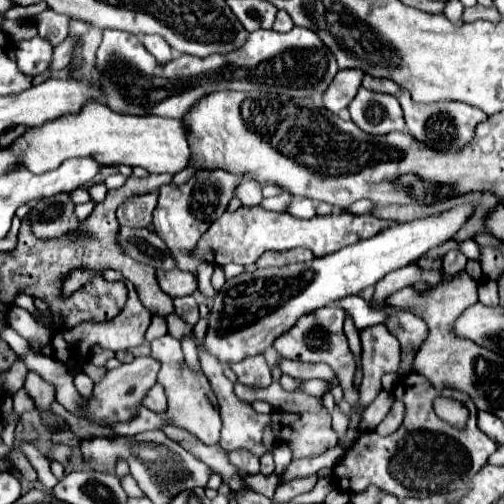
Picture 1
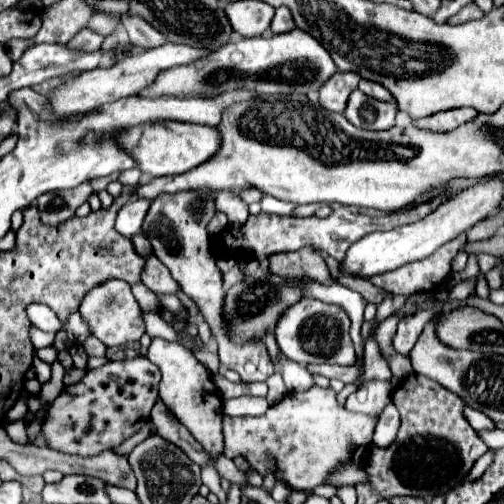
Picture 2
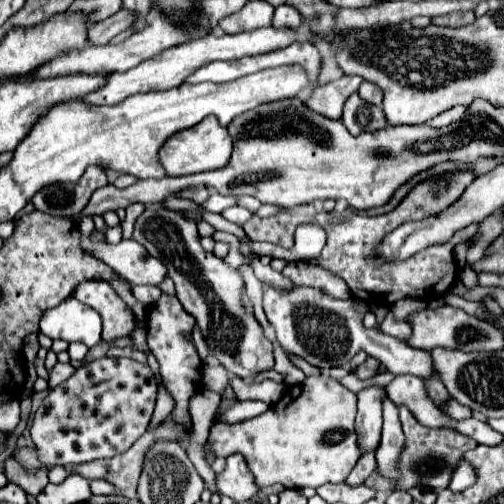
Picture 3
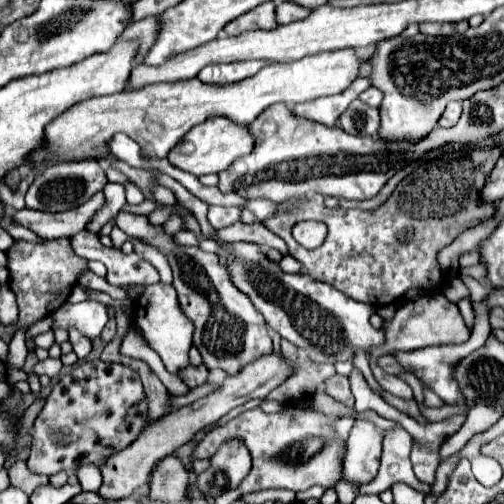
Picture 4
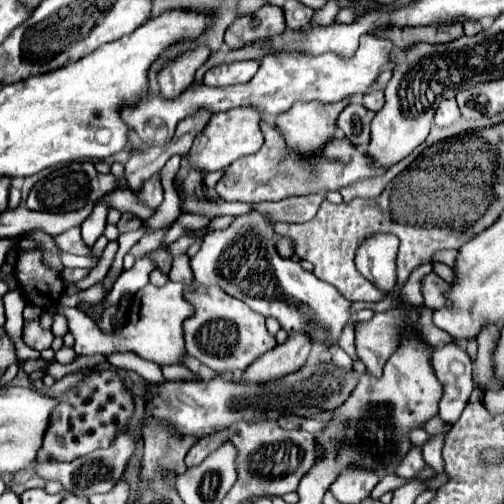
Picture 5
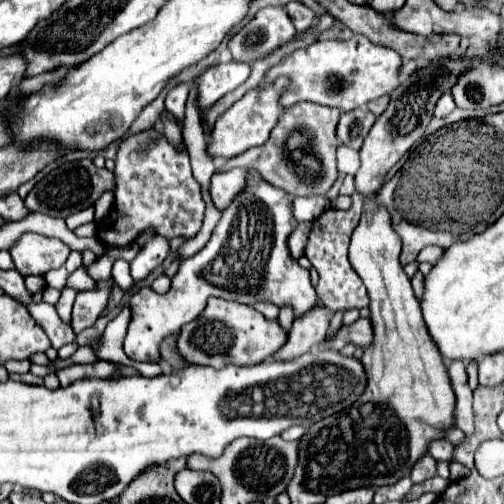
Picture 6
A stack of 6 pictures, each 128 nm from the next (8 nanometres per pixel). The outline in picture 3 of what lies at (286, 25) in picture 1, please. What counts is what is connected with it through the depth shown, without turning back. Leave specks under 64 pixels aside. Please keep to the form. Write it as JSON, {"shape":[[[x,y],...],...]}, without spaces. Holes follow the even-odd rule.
{"shape":[[[278,6],[274,12],[274,28],[298,28],[302,24],[300,14],[292,6]]]}

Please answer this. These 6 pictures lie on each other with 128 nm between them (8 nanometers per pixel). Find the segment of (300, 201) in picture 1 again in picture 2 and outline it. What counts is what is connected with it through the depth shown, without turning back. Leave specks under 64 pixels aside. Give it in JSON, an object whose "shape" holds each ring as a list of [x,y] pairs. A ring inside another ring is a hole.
{"shape":[[[264,196],[260,202],[264,212],[272,212],[272,214],[284,214],[284,216],[294,216],[294,210],[298,208],[298,204],[290,204],[290,202],[282,202],[278,198],[272,196]]]}

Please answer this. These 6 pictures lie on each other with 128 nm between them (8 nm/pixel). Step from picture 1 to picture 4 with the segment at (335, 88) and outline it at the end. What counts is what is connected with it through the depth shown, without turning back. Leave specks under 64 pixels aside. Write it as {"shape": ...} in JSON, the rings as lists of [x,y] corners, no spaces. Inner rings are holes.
{"shape":[[[356,78],[344,92],[334,94],[334,96],[324,96],[324,98],[316,98],[312,102],[304,102],[304,104],[296,104],[294,110],[296,114],[326,124],[326,126],[334,126],[336,120],[340,118],[340,114],[348,108],[348,104],[358,98],[360,92],[364,92],[364,88],[370,88],[370,80],[368,78]]]}

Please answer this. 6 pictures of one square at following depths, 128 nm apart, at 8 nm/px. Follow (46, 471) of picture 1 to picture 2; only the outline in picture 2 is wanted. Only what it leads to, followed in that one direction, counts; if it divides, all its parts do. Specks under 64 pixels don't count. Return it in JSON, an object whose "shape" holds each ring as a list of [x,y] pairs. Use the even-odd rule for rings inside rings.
{"shape":[[[12,422],[10,426],[6,426],[6,432],[10,434],[10,438],[16,444],[22,444],[22,446],[28,446],[30,444],[30,440],[26,436],[26,424],[24,422]]]}

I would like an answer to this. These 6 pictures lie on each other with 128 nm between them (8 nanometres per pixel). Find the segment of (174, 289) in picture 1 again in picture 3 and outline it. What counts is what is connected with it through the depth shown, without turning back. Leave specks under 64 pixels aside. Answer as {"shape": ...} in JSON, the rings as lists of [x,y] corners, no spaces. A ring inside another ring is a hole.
{"shape":[[[92,216],[80,218],[80,232],[82,232],[82,246],[92,252],[96,258],[112,266],[122,278],[126,278],[130,284],[152,284],[160,286],[166,278],[164,264],[150,256],[142,244],[138,244],[134,238],[122,240],[120,244],[92,244],[88,236],[94,230]]]}

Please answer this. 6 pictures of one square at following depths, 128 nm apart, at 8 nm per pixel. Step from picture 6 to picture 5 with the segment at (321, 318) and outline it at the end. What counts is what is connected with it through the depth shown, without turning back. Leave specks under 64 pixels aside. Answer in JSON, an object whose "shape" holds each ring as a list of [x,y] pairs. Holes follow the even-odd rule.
{"shape":[[[288,336],[284,344],[268,350],[260,360],[254,360],[236,380],[242,380],[244,384],[264,384],[266,380],[284,378],[306,364],[310,346],[312,342],[308,342],[306,336]]]}

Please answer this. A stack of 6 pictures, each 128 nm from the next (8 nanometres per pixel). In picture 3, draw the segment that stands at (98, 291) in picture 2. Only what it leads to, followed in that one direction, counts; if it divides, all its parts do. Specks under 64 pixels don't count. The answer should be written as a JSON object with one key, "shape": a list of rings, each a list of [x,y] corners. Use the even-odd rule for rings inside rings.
{"shape":[[[104,280],[84,282],[76,288],[74,298],[94,308],[102,318],[102,340],[112,342],[122,336],[132,336],[136,328],[134,312],[118,296],[118,292]]]}

